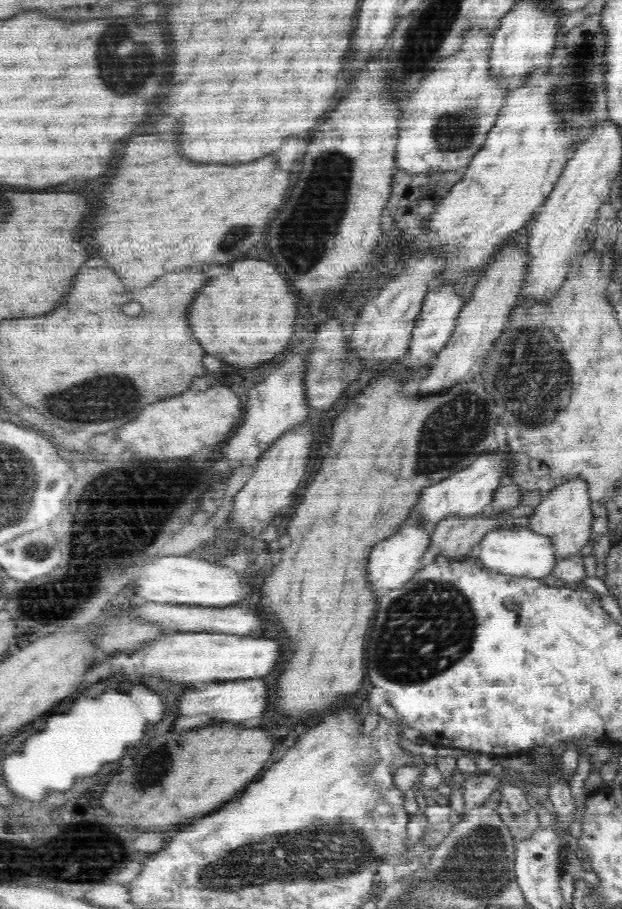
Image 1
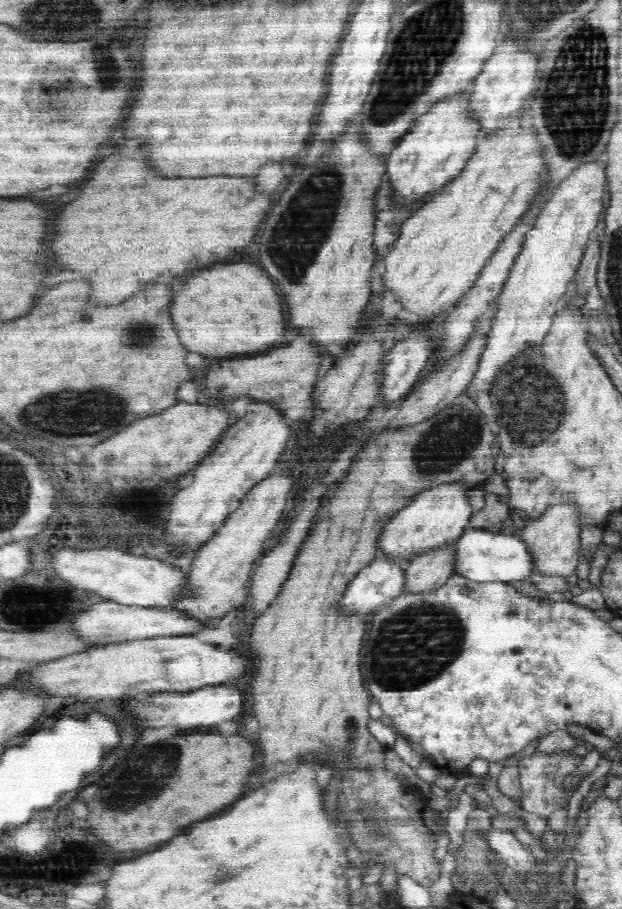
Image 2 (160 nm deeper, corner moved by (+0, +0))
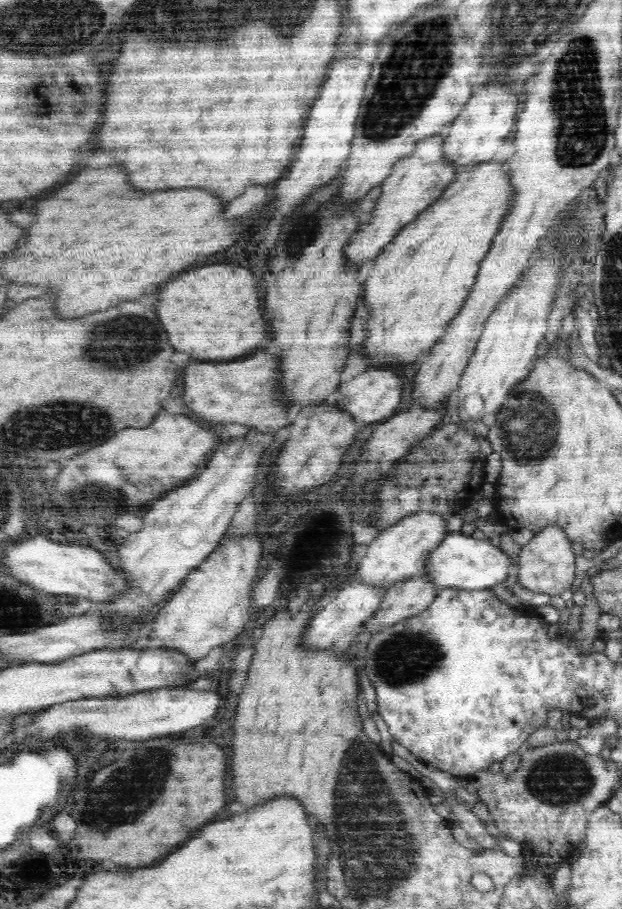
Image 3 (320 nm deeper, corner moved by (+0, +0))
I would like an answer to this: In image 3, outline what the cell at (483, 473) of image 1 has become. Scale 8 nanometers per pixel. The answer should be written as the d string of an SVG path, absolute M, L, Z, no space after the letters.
M420 511L405 516L398 524L378 532L374 540L367 544L368 550L358 566L354 579L357 582L371 583L372 586L383 586L387 590L396 582L421 575L431 552L438 549L440 541L446 537L446 521L436 514L438 512Z

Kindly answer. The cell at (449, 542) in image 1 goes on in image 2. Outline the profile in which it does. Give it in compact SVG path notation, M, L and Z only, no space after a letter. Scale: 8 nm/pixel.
M457 541L442 544L442 547L417 556L406 569L404 593L420 594L420 592L436 590L444 586L456 568Z

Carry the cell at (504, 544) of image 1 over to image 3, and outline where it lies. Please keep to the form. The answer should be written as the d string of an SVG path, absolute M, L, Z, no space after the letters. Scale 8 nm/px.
M454 532L440 541L439 548L431 552L425 571L438 589L457 588L464 590L482 590L494 588L494 584L502 582L512 568L510 558L494 548L494 543L487 539L474 538L462 532Z

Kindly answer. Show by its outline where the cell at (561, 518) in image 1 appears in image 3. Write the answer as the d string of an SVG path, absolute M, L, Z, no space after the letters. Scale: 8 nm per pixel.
M548 526L538 531L531 541L522 548L518 560L518 580L530 592L543 592L548 596L560 596L572 587L576 572L572 541L564 533L564 528Z

